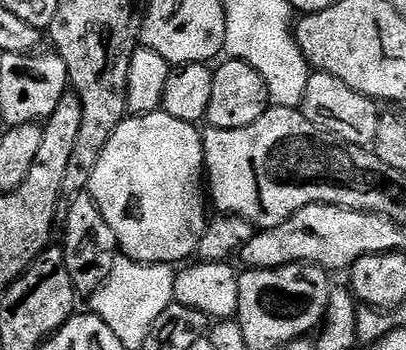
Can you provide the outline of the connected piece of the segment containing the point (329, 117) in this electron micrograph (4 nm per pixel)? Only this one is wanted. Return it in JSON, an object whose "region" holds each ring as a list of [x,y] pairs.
{"region":[[[310,72],[307,91],[301,100],[300,110],[315,127],[319,127],[330,138],[347,145],[372,146],[375,131],[379,131],[379,119],[382,110],[372,97],[365,97],[359,91],[347,87],[335,75],[330,73]]]}

